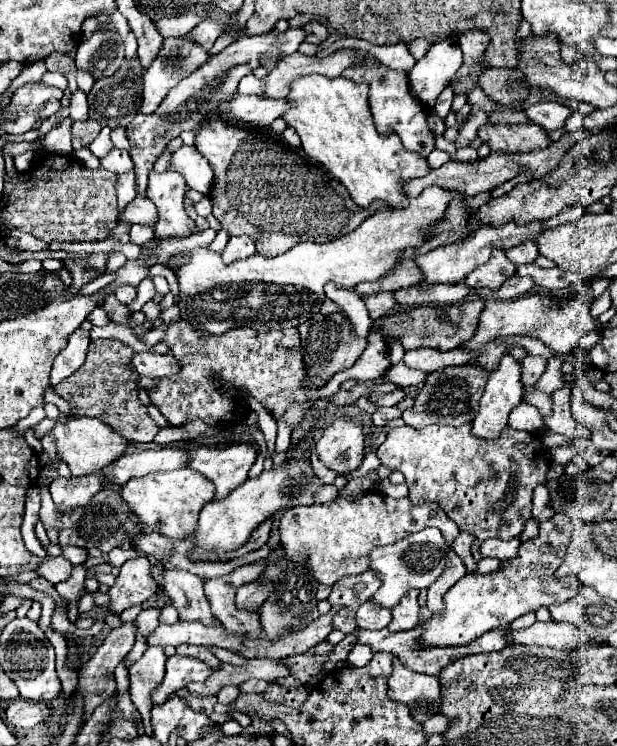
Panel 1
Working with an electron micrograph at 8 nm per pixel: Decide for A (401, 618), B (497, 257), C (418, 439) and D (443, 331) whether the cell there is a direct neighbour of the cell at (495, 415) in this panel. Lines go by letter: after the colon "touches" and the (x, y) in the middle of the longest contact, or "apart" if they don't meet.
A: apart
B: apart
C: touches (485, 438)
D: apart

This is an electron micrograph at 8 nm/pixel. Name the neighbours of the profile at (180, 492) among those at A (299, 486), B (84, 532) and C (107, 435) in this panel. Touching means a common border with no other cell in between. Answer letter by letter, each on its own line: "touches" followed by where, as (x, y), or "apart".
A: touches (198, 516)
B: touches (128, 505)
C: apart

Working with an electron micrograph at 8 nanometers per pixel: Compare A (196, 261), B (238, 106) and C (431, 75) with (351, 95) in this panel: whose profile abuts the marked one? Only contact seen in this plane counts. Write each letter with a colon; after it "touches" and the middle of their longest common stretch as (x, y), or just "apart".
A: touches (400, 207)
B: touches (286, 109)
C: apart

